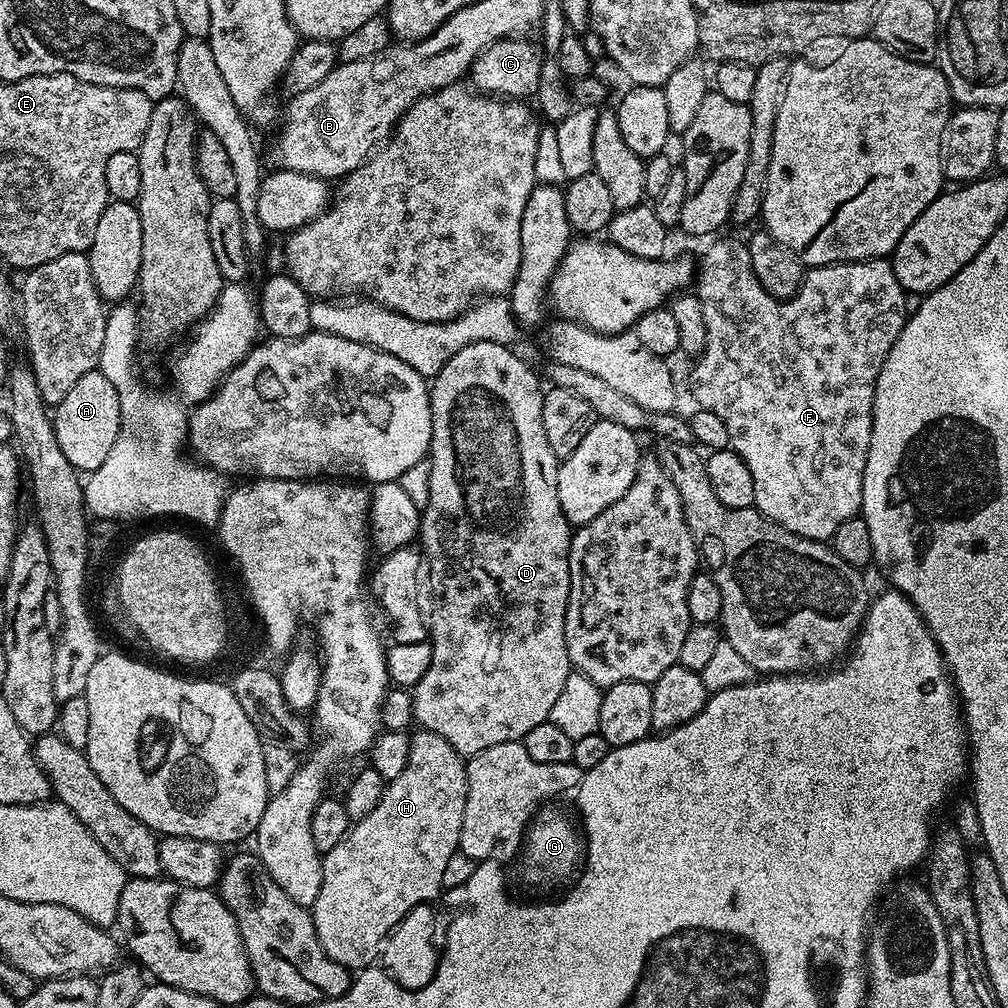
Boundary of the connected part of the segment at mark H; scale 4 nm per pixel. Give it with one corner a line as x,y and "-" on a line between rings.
413,731
406,770
402,770
398,778
385,783
382,802
374,806
373,812
355,821
334,850
323,853
322,890
318,890
318,898
310,911
322,950
326,950
330,959
349,970
375,965
385,938
398,927
402,918
406,918
406,914
410,914
410,910
419,904
432,904
439,892
441,895
446,862
450,862
450,854
457,852
460,847
467,789
465,757
458,755
446,738
433,732

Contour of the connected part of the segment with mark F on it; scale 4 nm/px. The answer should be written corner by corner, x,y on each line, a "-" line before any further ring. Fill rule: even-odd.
713,239
704,257
698,260
698,275
694,280
696,297
702,302
702,318
706,318
706,346
695,357
692,368
692,396
700,408
710,410
722,418
726,426
728,443
746,462
750,478
754,478
754,498
756,511
769,516
776,524
798,534
807,540
831,541
834,530
842,526
851,516
861,515
862,478
866,470
866,458
870,450
870,430
872,429
872,411
874,410
874,390
878,374
902,330
904,321
910,315
909,297
898,282
891,263
887,259
861,260
846,264
823,264
820,268
809,267
804,273
802,286
788,300
776,300
758,282
754,266
750,266
750,250
741,240

